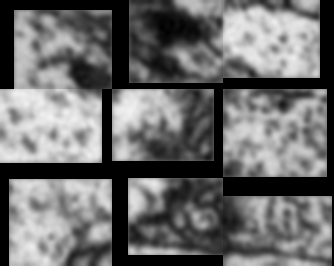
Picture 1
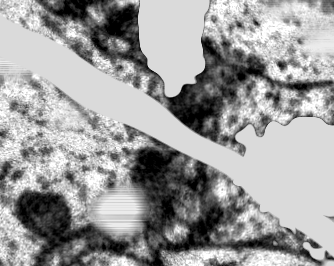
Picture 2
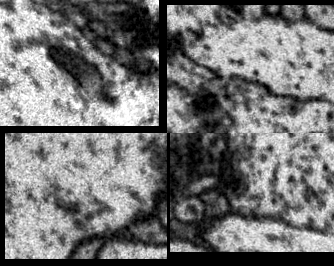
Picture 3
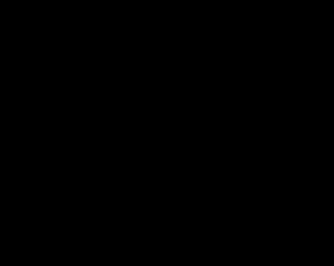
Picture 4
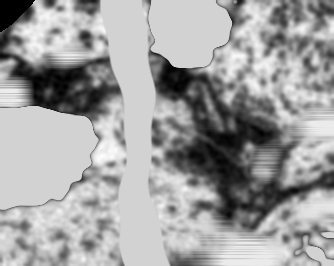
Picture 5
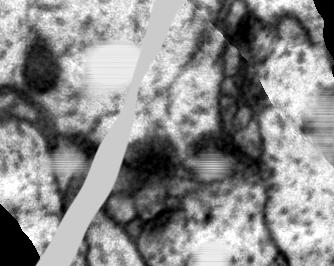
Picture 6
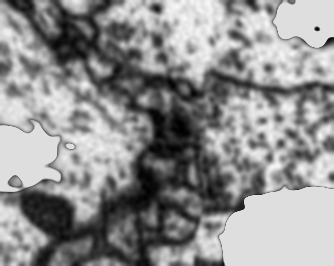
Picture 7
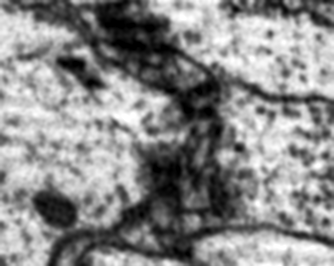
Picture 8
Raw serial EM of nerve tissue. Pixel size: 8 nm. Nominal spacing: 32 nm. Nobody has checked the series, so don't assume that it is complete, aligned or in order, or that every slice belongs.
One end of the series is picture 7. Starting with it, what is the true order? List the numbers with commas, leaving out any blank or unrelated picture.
7, 2, 6, 8, 5, 3, 1

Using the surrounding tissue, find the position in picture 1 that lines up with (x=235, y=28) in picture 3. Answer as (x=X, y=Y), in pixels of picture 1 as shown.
(x=225, y=12)

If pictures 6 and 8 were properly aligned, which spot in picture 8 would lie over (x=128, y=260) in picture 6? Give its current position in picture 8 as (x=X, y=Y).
(x=237, y=239)

